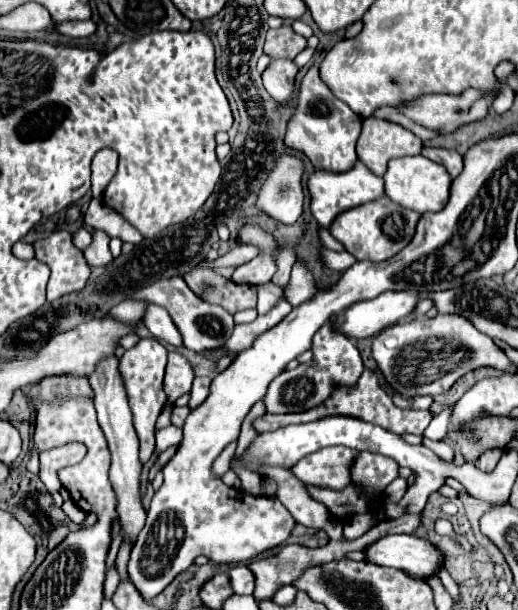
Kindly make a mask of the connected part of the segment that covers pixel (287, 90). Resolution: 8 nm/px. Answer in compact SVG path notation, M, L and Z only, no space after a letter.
M278 58L268 64L268 68L262 72L264 88L270 96L274 96L276 102L286 102L294 90L294 76L298 74L298 66L294 60Z

